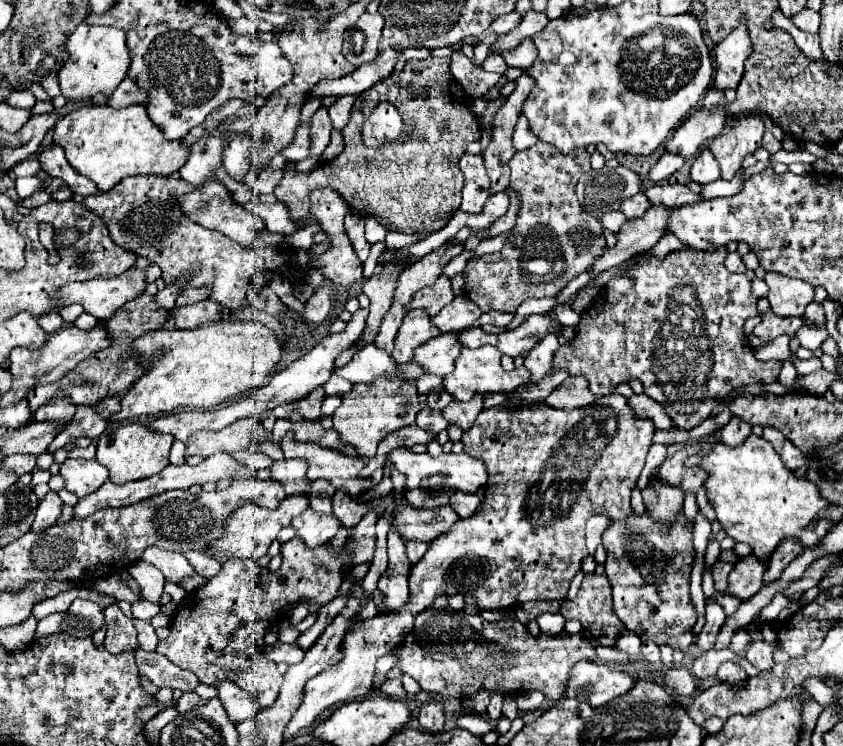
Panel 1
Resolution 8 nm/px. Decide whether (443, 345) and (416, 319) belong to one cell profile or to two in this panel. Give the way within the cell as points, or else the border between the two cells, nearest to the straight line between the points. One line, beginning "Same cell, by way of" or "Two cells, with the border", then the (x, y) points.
Two cells, with the border (412, 362), (412, 352), (419, 345), (424, 345), (427, 341), (441, 334)

